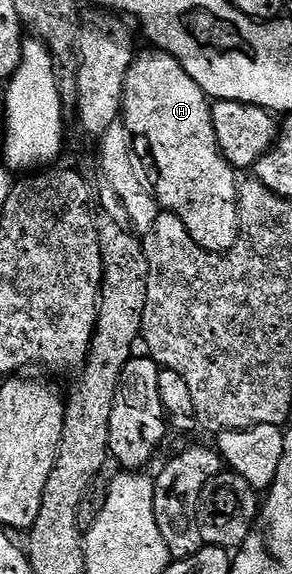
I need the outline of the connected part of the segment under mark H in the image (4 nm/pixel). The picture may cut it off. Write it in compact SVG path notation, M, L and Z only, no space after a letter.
M162 51L151 52L155 53L140 52L129 67L129 75L125 75L122 124L126 125L132 138L139 140L140 137L147 144L155 160L159 178L153 184L153 192L160 206L185 223L189 235L202 249L211 253L227 253L237 243L239 234L240 182L235 181L236 170L232 169L219 150L211 118L212 102L176 57Z

